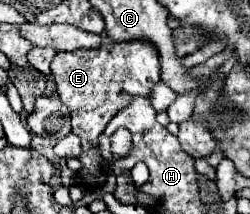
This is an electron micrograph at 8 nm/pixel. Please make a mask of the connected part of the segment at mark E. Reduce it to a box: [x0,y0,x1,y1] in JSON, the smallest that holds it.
[51,41,161,151]

